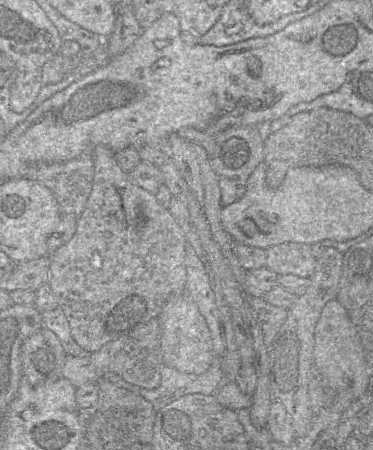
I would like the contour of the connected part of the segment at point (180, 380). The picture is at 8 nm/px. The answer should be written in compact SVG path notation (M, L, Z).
M165 365L161 368L160 375L159 386L150 390L129 384L116 374L106 374L104 378L121 388L142 396L151 402L157 412L185 395L213 395L220 387L220 381L225 377L220 367L210 367L202 374L195 375L183 373Z

